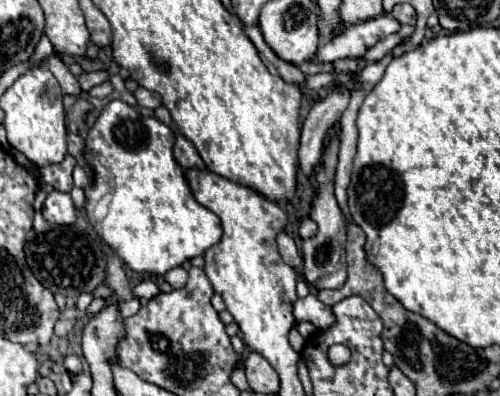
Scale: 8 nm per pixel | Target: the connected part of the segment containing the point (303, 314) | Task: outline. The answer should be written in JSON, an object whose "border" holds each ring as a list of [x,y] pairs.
{"border":[[[309,294],[305,298],[299,298],[293,306],[293,316],[297,322],[305,320],[305,322],[311,322],[315,324],[317,328],[329,328],[333,322],[335,322],[335,316],[331,312],[331,306],[323,304],[317,294]]]}

